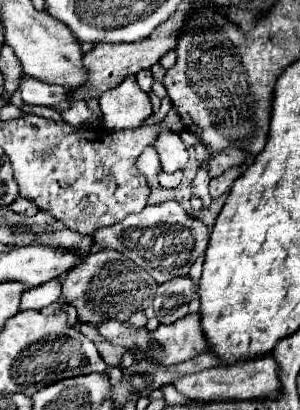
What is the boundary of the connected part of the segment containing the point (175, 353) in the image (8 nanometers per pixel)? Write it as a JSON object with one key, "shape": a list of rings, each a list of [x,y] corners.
{"shape":[[[190,313],[170,325],[160,325],[152,337],[164,347],[160,357],[164,365],[176,365],[194,359],[198,353],[208,351],[210,347],[204,337],[198,313]]]}

